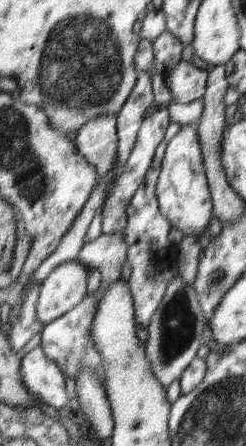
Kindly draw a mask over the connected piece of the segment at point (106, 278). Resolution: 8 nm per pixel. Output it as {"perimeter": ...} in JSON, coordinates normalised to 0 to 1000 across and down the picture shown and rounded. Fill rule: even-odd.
{"perimeter":[[[496,520],[407,525],[317,565],[309,585],[411,612],[407,652],[451,635],[488,628],[496,594],[516,585],[520,547],[496,534]]]}

